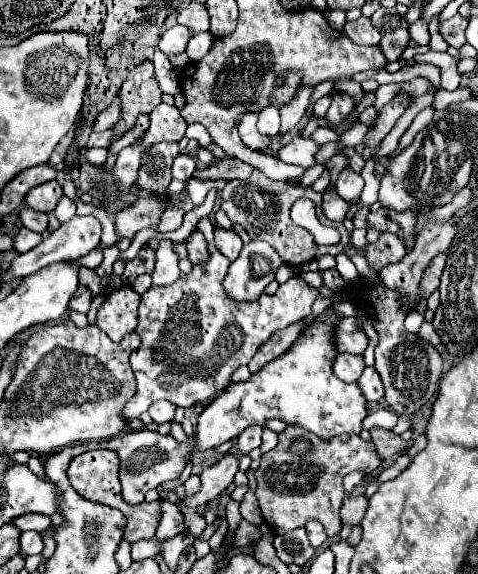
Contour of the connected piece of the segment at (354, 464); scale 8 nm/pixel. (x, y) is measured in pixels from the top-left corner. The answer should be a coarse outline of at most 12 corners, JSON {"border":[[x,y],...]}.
{"border":[[295,429],[255,471],[265,523],[285,535],[315,519],[341,531],[343,477],[381,465],[359,435],[311,439]]}

